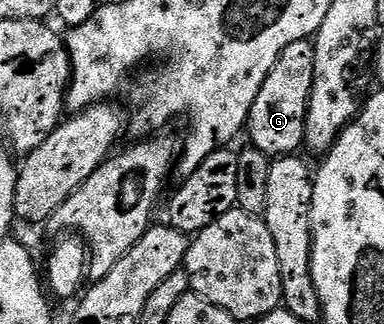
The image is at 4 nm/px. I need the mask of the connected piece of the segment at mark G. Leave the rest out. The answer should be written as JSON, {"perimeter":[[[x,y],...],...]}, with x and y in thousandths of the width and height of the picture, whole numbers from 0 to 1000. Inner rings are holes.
{"perimeter":[[[789,117],[734,157],[714,210],[703,210],[703,222],[651,333],[641,392],[643,435],[701,481],[768,478],[779,466],[771,460],[792,451],[797,346],[815,259],[818,148],[805,120]]]}

